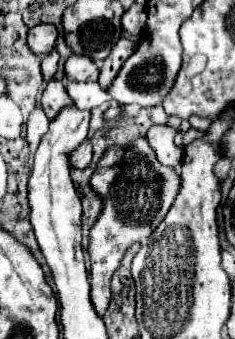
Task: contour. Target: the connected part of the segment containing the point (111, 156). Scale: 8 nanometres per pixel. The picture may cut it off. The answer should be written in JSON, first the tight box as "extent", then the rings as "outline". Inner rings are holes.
{"extent":[89,136,179,316],"outline":[[[139,136],[131,146],[109,146],[89,180],[91,188],[103,200],[103,210],[89,230],[89,260],[91,260],[91,302],[99,316],[105,314],[111,300],[111,276],[119,268],[127,248],[143,238],[149,238],[157,224],[169,212],[177,192],[179,176],[173,168],[163,166],[145,136]]]}

